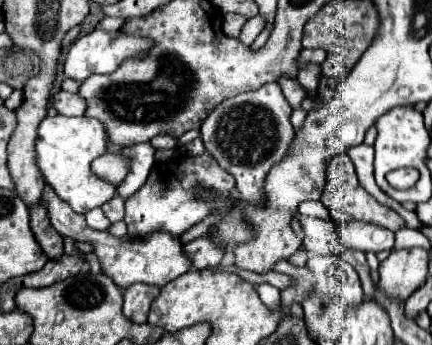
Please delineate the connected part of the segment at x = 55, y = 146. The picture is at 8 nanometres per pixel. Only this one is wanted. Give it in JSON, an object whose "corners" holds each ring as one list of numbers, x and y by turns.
{"corners":[[56,114,54,118,44,118,38,126,36,138,36,164,46,178,46,182,54,188,54,192,78,214,86,214,92,208,102,206,116,194,116,186,100,180,92,170,90,162,102,156,108,148,108,138,104,126,88,116,66,118]]}

